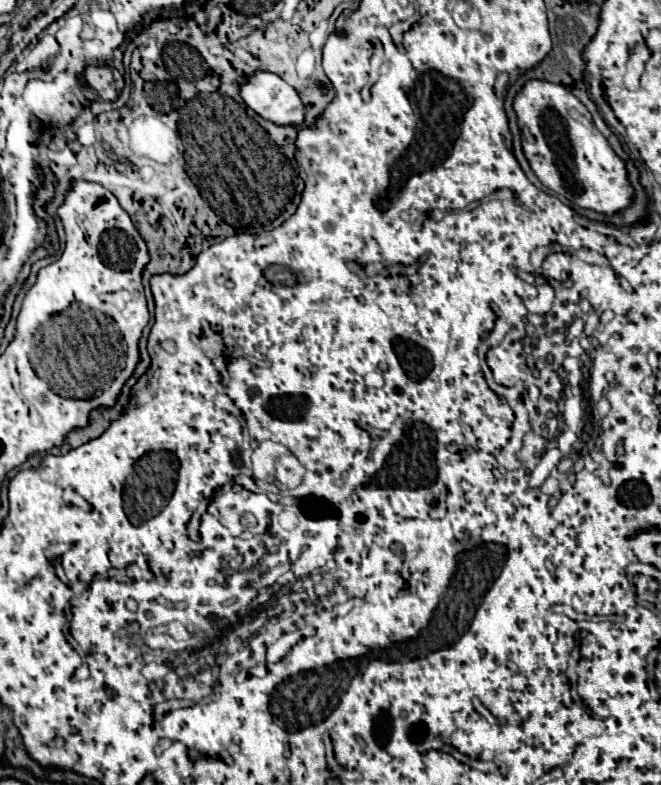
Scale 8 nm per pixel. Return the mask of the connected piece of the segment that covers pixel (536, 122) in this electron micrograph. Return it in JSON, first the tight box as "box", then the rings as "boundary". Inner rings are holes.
{"box":[514,81,634,215],"boundary":[[[530,81],[516,95],[514,111],[518,115],[518,127],[522,133],[524,153],[528,157],[530,167],[534,169],[536,177],[542,181],[542,185],[546,185],[560,197],[566,197],[572,205],[592,209],[592,211],[604,213],[604,215],[620,213],[632,205],[634,187],[630,185],[624,159],[620,159],[614,153],[608,139],[596,129],[590,111],[568,89],[564,89],[562,85],[552,85],[548,81]]]}

